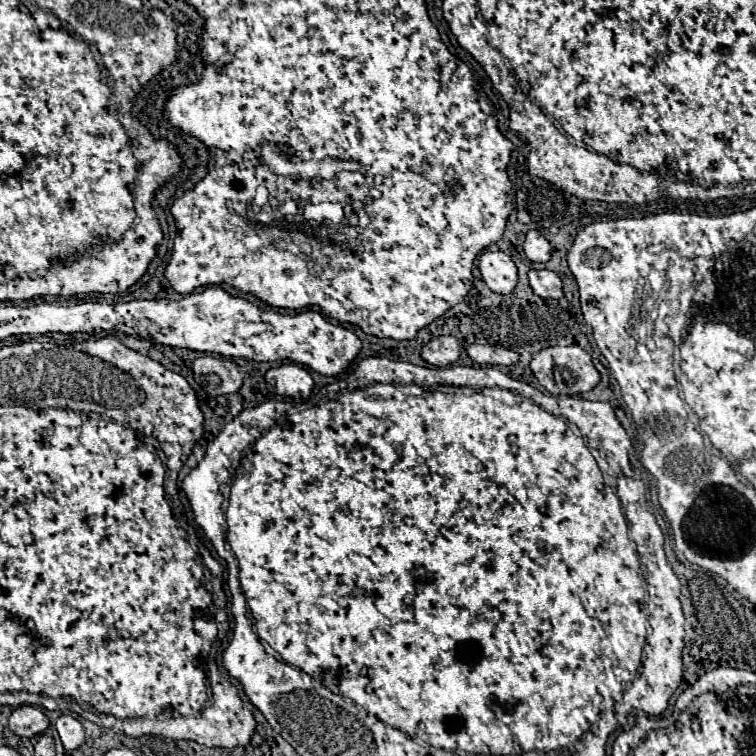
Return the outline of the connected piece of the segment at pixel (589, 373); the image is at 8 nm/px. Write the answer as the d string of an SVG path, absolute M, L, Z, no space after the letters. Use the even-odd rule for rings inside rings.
M558 345L558 347L546 347L538 351L530 361L530 369L538 379L538 383L552 395L580 395L584 391L594 389L596 383L600 381L600 373L596 371L592 357L576 345L570 347Z

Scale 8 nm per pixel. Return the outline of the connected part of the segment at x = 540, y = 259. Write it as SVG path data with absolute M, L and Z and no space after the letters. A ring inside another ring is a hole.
M528 231L524 241L524 253L534 263L546 263L550 259L552 247L544 235L540 235L538 231Z

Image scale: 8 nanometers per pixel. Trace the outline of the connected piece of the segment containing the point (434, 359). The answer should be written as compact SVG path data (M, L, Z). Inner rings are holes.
M444 335L444 337L434 337L430 343L422 347L422 359L434 367L448 367L454 365L460 357L460 345L456 337Z

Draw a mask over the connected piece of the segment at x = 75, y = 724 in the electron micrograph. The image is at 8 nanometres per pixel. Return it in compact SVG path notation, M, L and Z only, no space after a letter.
M60 715L58 721L56 721L56 729L58 729L58 735L60 735L62 745L64 745L66 751L78 749L84 743L84 739L86 739L84 727L72 715Z

